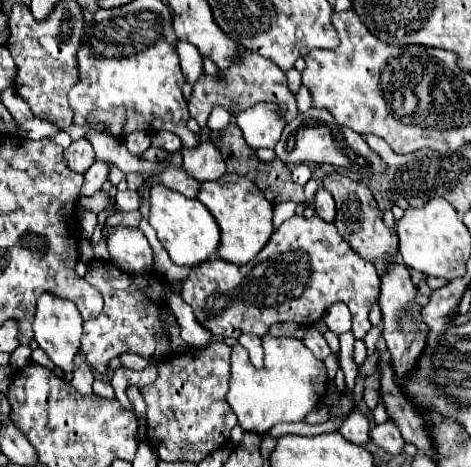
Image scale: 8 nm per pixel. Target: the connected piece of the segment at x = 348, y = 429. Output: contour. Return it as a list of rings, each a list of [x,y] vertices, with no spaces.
[[[353,408],[347,416],[347,420],[343,422],[343,426],[339,428],[341,436],[357,446],[363,446],[369,440],[369,430],[371,430],[371,422],[367,418],[367,414],[363,414],[361,410]]]

